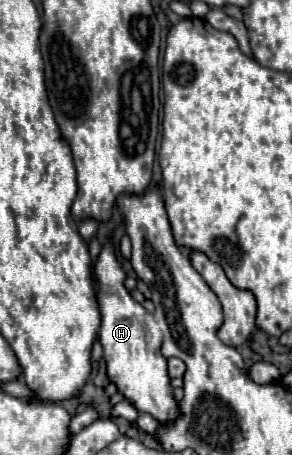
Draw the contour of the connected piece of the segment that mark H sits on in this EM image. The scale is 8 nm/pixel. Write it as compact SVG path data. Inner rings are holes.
M105 246L101 250L95 264L95 274L99 280L101 308L99 340L103 346L109 380L139 414L151 414L161 426L173 426L173 422L181 418L181 410L179 402L173 396L167 360L161 356L161 330L153 314L149 314L139 302L129 296L127 288L123 286L123 268L117 262L111 246Z

